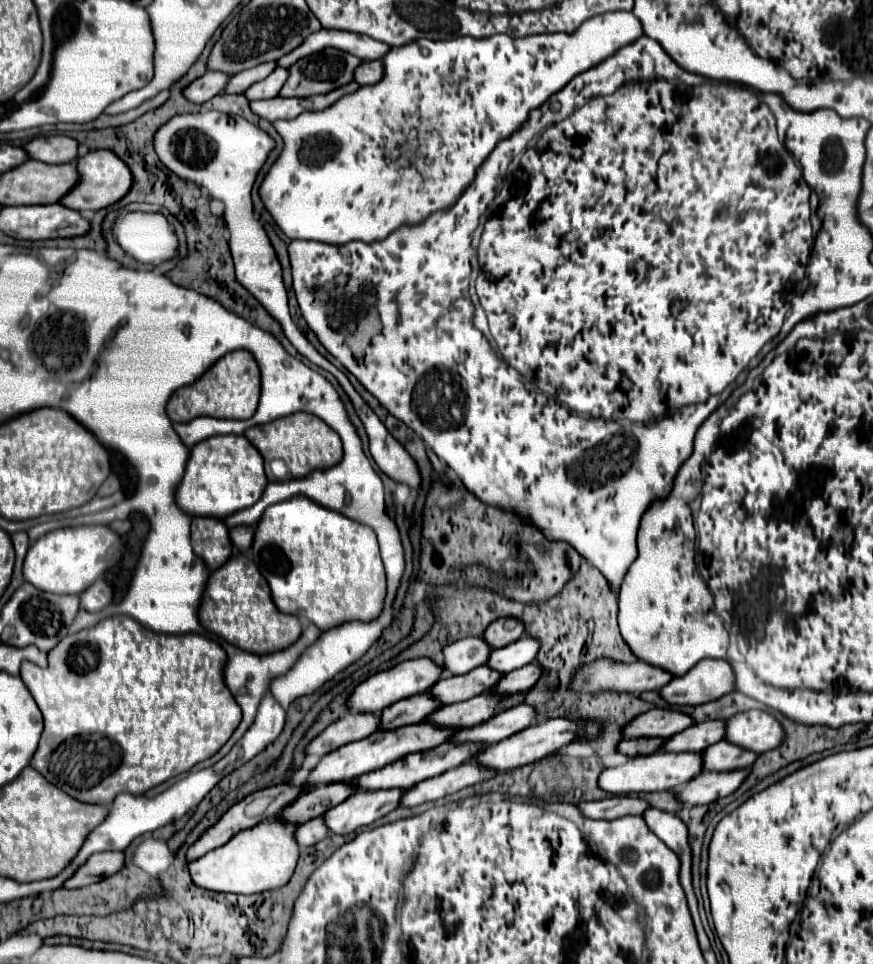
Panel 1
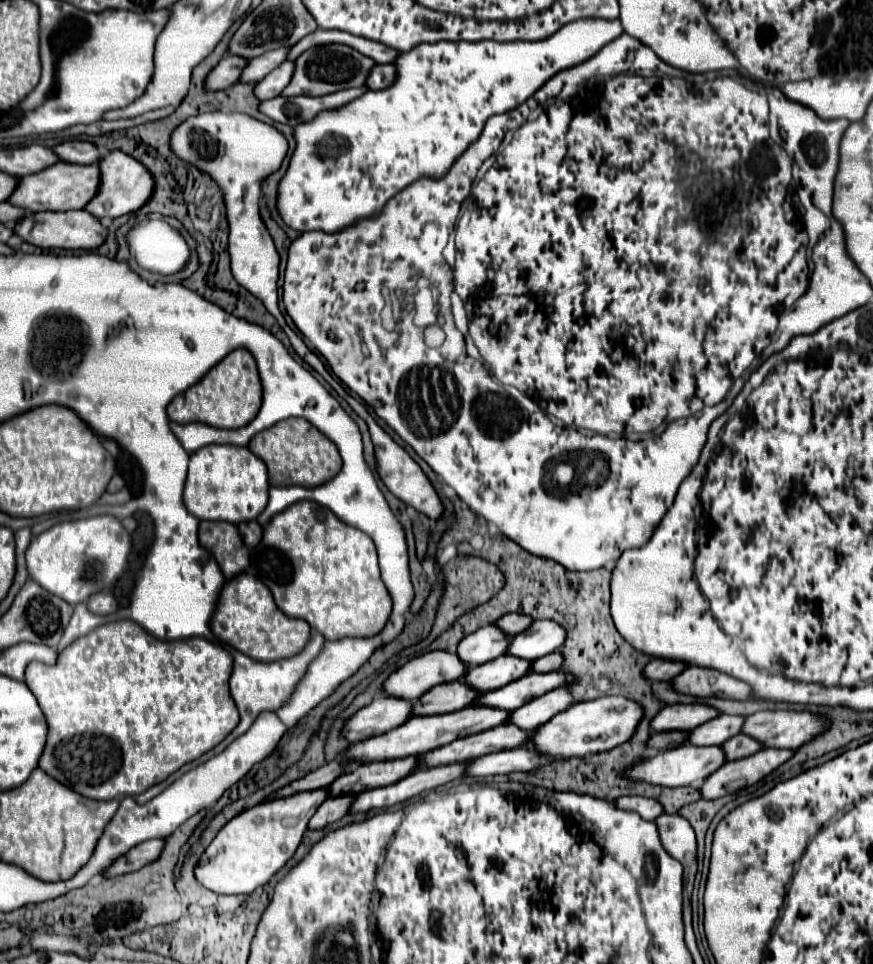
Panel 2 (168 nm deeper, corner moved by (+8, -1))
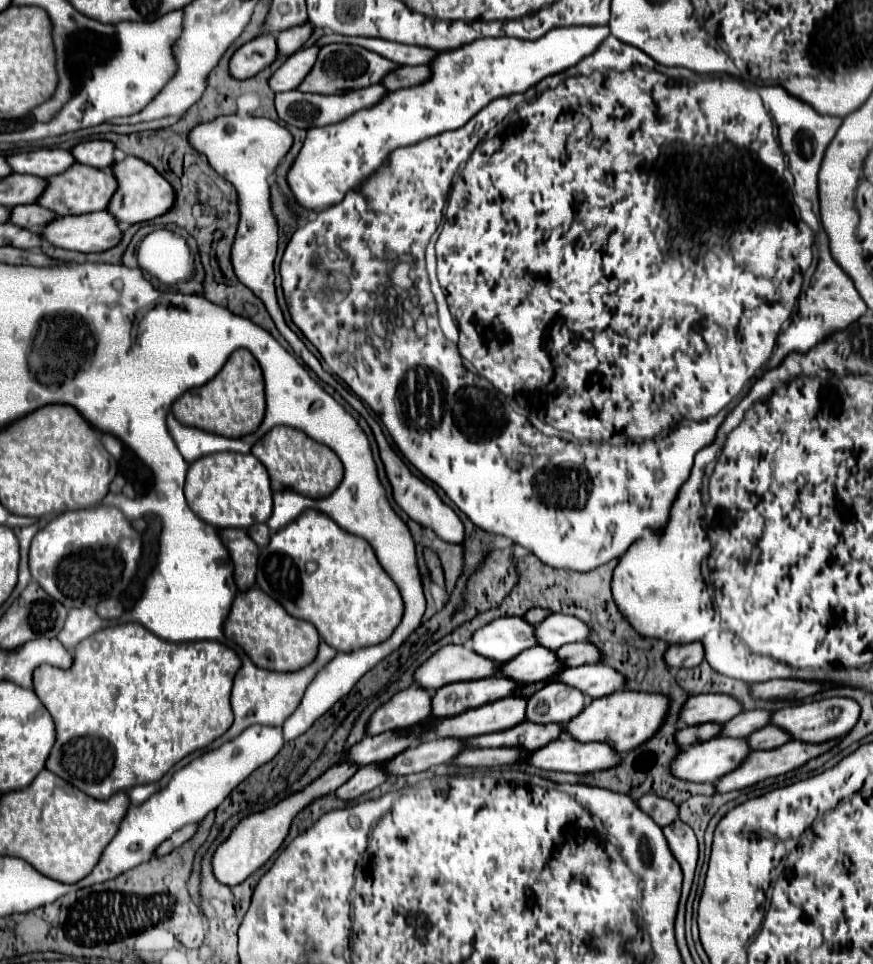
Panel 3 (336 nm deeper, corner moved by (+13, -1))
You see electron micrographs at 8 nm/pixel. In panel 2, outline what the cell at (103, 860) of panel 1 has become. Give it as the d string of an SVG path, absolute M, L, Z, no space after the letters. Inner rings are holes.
M148 840L148 842L142 842L138 844L136 848L132 848L126 856L118 858L118 862L114 862L110 866L110 872L108 872L108 878L110 876L120 876L124 872L134 872L134 870L140 870L142 866L154 862L164 850L164 840Z

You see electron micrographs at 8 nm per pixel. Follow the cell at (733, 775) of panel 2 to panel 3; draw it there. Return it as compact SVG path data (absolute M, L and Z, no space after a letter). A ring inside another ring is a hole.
M837 740L825 742L821 746L805 746L805 742L787 742L781 748L753 752L735 770L731 770L729 774L717 780L715 792L725 794L731 790L741 790L765 778L785 774L793 768L803 766L807 760L815 758L817 754L823 754L825 750L829 750L829 746L835 746L835 744Z

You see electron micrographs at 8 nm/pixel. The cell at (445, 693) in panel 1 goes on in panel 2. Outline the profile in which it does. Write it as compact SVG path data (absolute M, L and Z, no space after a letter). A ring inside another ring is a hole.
M500 656L492 662L480 664L476 668L470 668L464 676L464 682L474 686L478 692L488 692L502 688L530 672L530 660L524 658L512 658L512 656Z

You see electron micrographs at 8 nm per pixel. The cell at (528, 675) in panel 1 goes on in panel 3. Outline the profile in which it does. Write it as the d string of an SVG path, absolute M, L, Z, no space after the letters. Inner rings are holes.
M577 642L577 644L565 644L557 652L557 660L567 668L581 666L581 664L593 664L599 662L599 650L593 648L589 642Z

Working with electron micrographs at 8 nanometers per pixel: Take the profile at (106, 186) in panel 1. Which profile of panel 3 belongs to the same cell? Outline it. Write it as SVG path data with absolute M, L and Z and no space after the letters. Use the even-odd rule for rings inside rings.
M125 156L121 162L115 162L111 170L113 176L117 178L117 190L107 206L107 212L117 222L125 222L125 224L147 222L165 214L173 206L173 198L175 198L173 188L169 188L169 182L165 182L165 178L161 178L161 174L157 174L157 170L153 170L153 166L149 166L147 162L135 156Z

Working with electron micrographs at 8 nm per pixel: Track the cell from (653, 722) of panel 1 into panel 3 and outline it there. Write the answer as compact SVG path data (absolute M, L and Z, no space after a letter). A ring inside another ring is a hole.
M697 694L689 696L679 712L679 722L687 726L697 726L705 722L723 724L735 714L741 712L741 706L725 694Z

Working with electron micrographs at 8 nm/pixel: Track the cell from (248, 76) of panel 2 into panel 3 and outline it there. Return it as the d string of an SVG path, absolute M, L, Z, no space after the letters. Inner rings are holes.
M297 26L293 30L285 30L285 34L277 36L277 52L291 56L295 54L299 48L303 48L303 44L309 40L311 36L311 26Z

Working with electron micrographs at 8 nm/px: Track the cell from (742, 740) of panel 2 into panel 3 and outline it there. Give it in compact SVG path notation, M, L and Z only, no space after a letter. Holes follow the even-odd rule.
M765 726L765 728L749 734L745 740L751 750L773 750L773 748L789 742L789 736L783 730L777 730L773 726Z

